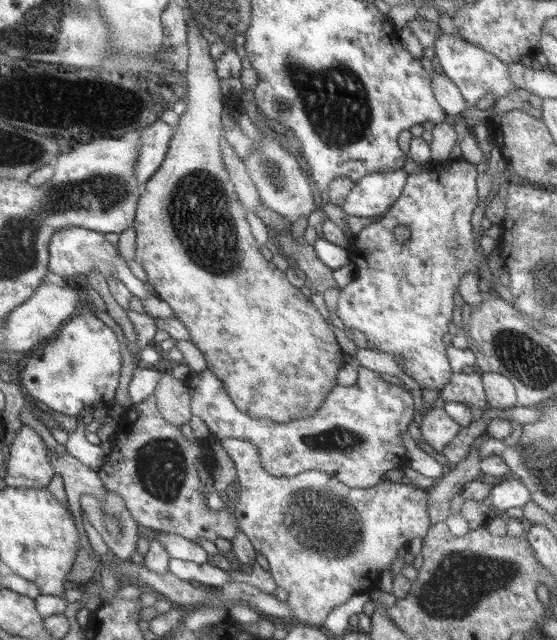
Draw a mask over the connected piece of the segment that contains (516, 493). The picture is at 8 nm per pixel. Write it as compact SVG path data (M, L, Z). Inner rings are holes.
M511 477L490 488L487 502L495 513L504 514L508 508L525 506L531 500L531 491L517 477Z

